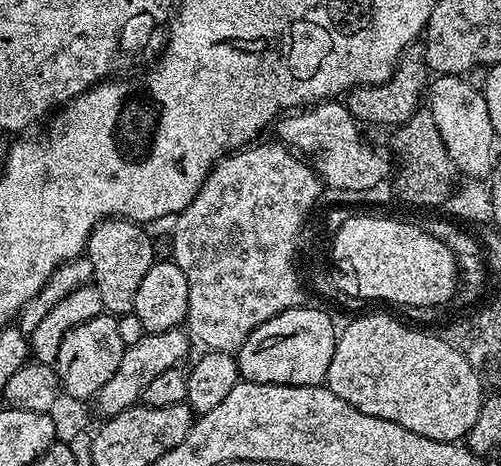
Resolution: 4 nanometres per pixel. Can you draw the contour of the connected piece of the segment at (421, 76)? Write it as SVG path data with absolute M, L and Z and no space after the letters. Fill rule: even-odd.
M417 41L408 46L404 56L396 66L396 71L386 80L373 87L354 87L343 96L342 102L357 124L369 123L372 127L395 129L422 107L422 96L430 83L430 72L426 61L423 42Z

